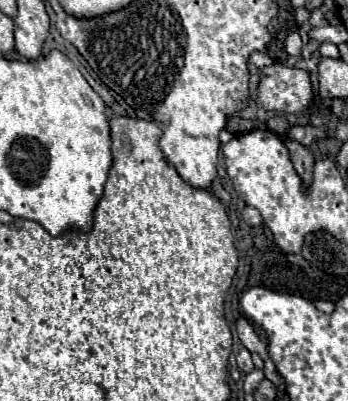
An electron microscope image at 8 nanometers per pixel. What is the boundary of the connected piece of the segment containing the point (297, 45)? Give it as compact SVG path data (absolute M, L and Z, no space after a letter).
M296 31L288 33L286 35L286 41L284 41L284 49L288 55L300 55L300 49L302 49L302 39Z

